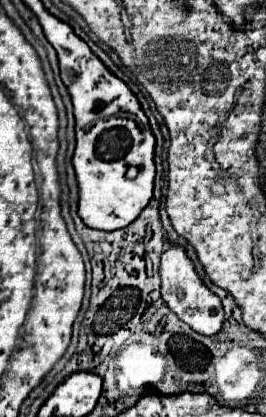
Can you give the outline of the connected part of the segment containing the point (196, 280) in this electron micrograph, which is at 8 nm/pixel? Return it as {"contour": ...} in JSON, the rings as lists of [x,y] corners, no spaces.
{"contour":[[[170,245],[168,251],[162,253],[160,259],[160,277],[162,277],[162,299],[164,303],[184,321],[188,323],[194,331],[200,331],[202,335],[214,335],[222,329],[224,321],[224,311],[220,297],[212,293],[200,275],[196,273],[196,267],[192,259],[188,257],[186,249],[182,245]]]}

